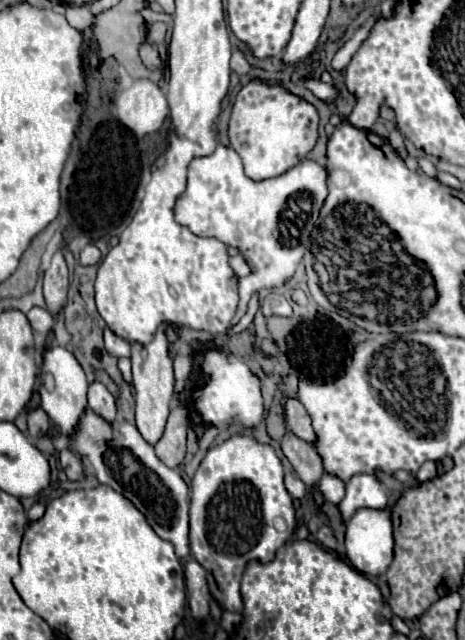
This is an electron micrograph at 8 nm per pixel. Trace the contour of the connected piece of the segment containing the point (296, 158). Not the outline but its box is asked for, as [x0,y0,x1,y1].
[228,82,318,182]

